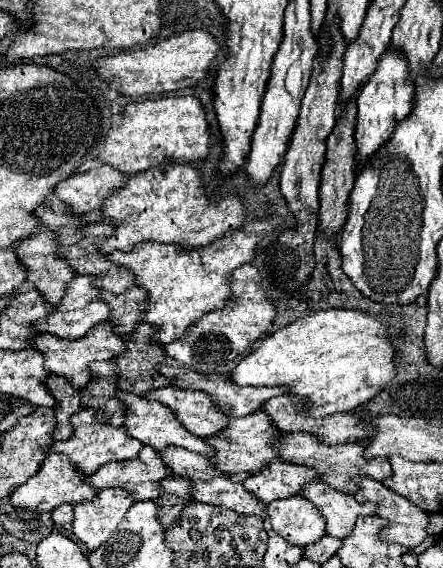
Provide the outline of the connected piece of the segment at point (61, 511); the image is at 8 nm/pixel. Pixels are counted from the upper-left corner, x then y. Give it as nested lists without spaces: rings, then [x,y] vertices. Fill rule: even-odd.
[[[60,505],[52,511],[52,521],[56,525],[64,525],[64,523],[72,523],[72,505]]]

